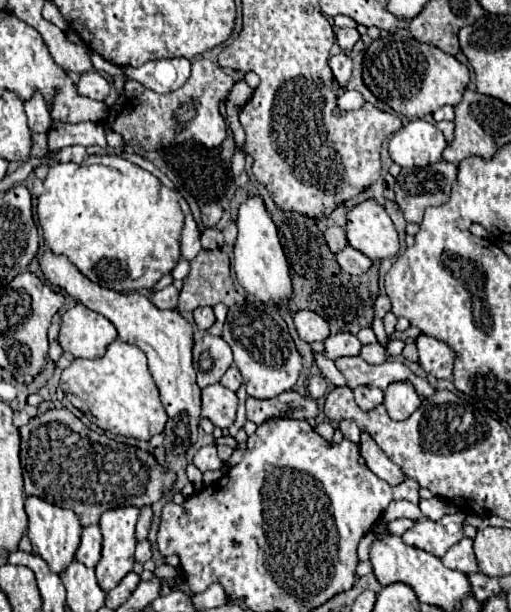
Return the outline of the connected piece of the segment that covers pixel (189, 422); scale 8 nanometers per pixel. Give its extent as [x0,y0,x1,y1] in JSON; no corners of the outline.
[39,249,201,455]

